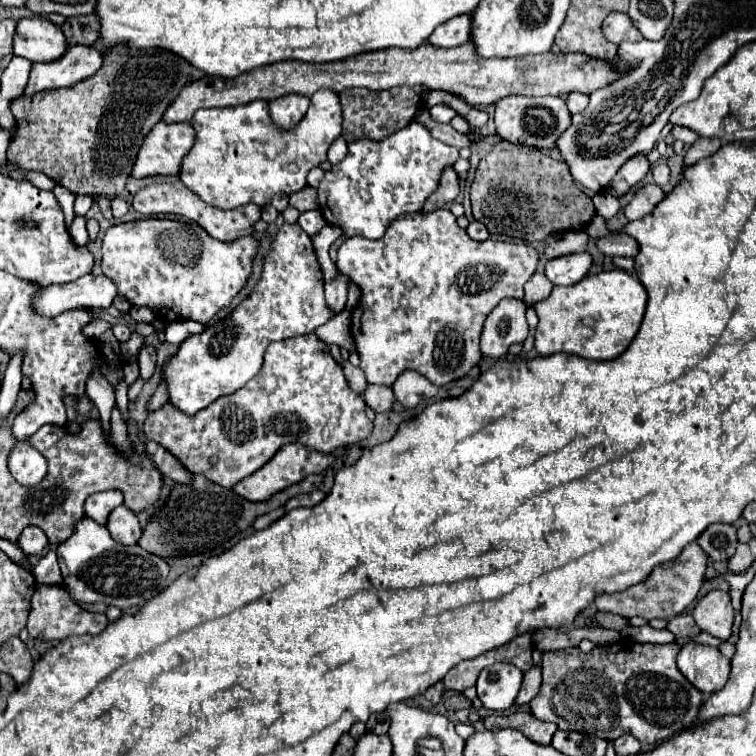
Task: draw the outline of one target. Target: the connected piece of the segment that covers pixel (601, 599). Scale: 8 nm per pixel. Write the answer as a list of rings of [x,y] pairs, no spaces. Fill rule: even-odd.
[[[689,543],[677,559],[655,567],[649,579],[641,581],[639,585],[631,585],[625,591],[603,593],[595,599],[595,605],[599,611],[617,613],[625,619],[635,617],[635,615],[645,617],[647,621],[649,619],[671,619],[671,617],[683,613],[695,601],[695,597],[703,585],[703,579],[705,579],[705,567],[707,567],[705,551],[697,543]]]

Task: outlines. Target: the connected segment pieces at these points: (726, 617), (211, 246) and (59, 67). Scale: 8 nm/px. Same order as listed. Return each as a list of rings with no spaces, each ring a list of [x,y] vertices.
[[[711,591],[701,597],[693,609],[693,619],[701,631],[725,641],[731,635],[733,627],[733,605],[727,593]]]
[[[139,219],[107,229],[103,237],[103,273],[115,279],[119,285],[119,295],[135,307],[149,307],[159,321],[171,323],[181,319],[209,323],[223,307],[227,307],[239,291],[247,285],[253,273],[253,257],[259,249],[259,239],[241,237],[231,243],[213,239],[197,223],[179,223],[173,219]]]
[[[87,45],[67,47],[63,57],[59,57],[57,61],[33,63],[25,95],[33,95],[45,89],[75,85],[95,75],[101,67],[101,61],[103,55],[95,47],[87,47]]]

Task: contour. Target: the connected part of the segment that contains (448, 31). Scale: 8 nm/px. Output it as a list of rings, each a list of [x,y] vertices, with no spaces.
[[[459,15],[441,23],[433,33],[429,43],[435,47],[457,47],[471,39],[471,15]]]

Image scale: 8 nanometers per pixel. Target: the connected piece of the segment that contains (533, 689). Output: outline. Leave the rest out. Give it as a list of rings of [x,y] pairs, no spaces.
[[[533,667],[525,673],[525,679],[523,679],[523,685],[519,689],[519,695],[515,699],[515,705],[527,705],[539,691],[541,687],[541,669],[539,667]]]

